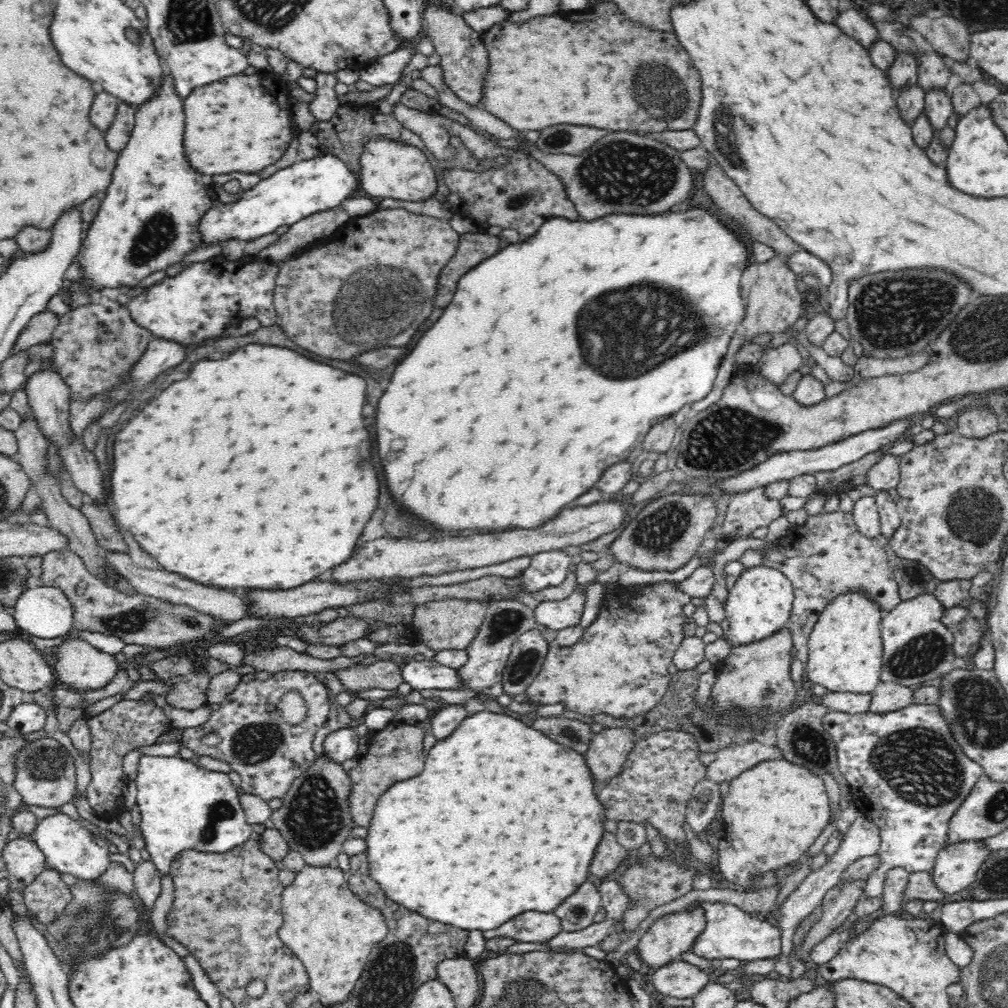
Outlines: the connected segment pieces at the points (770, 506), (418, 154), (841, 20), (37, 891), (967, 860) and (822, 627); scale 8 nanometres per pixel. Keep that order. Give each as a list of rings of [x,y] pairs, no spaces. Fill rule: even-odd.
[[[764,485],[728,494],[728,508],[722,524],[713,524],[710,532],[722,538],[742,538],[756,528],[768,526],[784,515],[780,500],[766,495]]]
[[[368,137],[361,146],[357,163],[359,164],[356,175],[357,188],[360,188],[368,196],[420,201],[432,198],[436,193],[436,173],[424,152],[400,139]]]
[[[839,10],[832,24],[850,38],[857,40],[866,50],[879,36],[877,30],[856,10]]]
[[[46,868],[23,890],[23,901],[28,912],[47,927],[67,905],[70,897],[72,895],[61,880],[60,873]]]
[[[984,839],[947,843],[938,851],[932,870],[937,886],[947,895],[968,888],[992,852]]]
[[[848,589],[834,595],[819,612],[809,636],[808,660],[804,665],[810,681],[829,692],[871,693],[880,684],[883,660],[881,616],[883,610],[866,591]]]

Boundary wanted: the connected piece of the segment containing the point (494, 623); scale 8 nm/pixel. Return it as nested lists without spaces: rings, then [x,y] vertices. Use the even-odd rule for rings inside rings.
[[[513,600],[489,601],[487,604],[486,620],[480,625],[478,634],[468,651],[468,660],[462,668],[460,675],[468,688],[475,692],[490,695],[494,698],[504,692],[502,688],[502,674],[506,666],[512,643],[523,633],[536,629],[536,619],[532,608]]]

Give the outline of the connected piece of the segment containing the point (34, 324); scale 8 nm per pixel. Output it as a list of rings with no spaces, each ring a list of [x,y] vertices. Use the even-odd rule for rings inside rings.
[[[40,312],[36,316],[32,317],[28,326],[24,328],[24,332],[20,334],[20,338],[14,345],[14,352],[18,350],[28,350],[30,347],[39,345],[42,343],[49,343],[52,338],[52,330],[59,323],[58,314],[56,312]]]

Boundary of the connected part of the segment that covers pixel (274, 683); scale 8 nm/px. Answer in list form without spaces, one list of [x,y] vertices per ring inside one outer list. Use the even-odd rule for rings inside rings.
[[[294,669],[275,673],[255,671],[242,675],[238,686],[226,696],[218,710],[210,711],[202,724],[182,728],[182,740],[197,756],[208,756],[228,763],[231,769],[240,775],[240,789],[245,794],[269,801],[274,797],[284,797],[294,780],[313,766],[316,755],[312,742],[316,731],[323,726],[323,720],[328,717],[329,709],[328,689],[324,683],[316,679],[313,672]],[[278,687],[302,693],[308,707],[304,722],[290,725],[268,714],[268,696]],[[212,731],[219,734],[222,742],[210,747],[201,740],[206,733]]]

